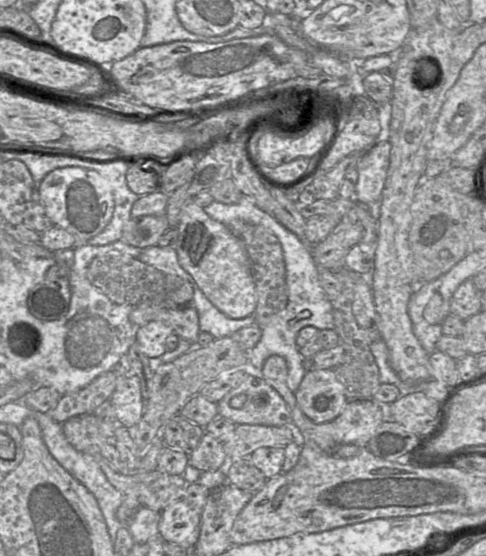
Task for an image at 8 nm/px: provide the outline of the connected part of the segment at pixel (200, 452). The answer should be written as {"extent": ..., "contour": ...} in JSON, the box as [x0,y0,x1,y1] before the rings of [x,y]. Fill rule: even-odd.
{"extent":[189,432,229,472],"contour":[[[207,432],[189,454],[189,464],[201,472],[225,469],[229,460],[224,444]]]}

